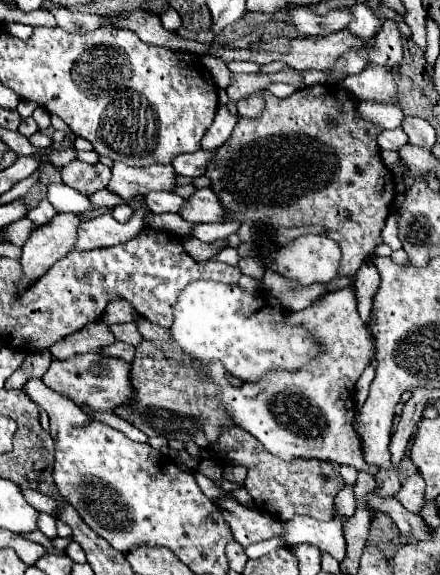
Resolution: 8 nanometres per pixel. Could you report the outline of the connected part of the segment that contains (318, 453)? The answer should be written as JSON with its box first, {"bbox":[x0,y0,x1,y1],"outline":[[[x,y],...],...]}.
{"bbox":[207,287,379,475],"outline":[[[349,287],[331,291],[323,295],[319,303],[289,313],[285,321],[303,325],[323,345],[323,353],[301,371],[275,371],[259,383],[233,387],[225,381],[225,369],[221,363],[207,363],[207,375],[217,383],[217,387],[221,387],[221,399],[231,411],[233,421],[283,461],[319,459],[375,475],[379,469],[365,461],[361,441],[353,429],[357,413],[355,381],[373,359],[373,341],[365,329],[367,325],[357,313],[355,291]]]}

